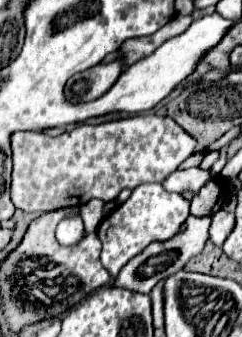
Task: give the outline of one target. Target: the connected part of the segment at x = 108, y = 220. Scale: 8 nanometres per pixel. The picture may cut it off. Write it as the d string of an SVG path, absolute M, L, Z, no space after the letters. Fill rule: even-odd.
M142 184L134 188L132 196L114 212L110 212L98 226L98 238L102 242L102 266L110 272L112 278L116 278L120 268L138 252L142 252L148 244L164 242L174 236L188 216L190 202L184 200L180 194L170 194L160 184Z

